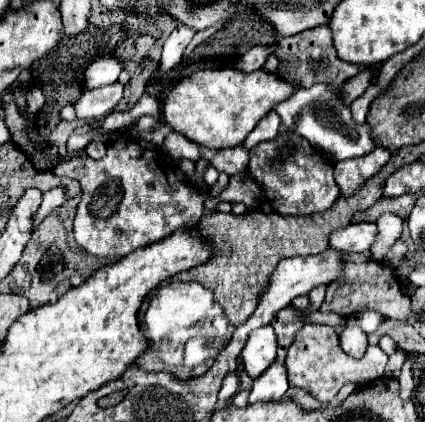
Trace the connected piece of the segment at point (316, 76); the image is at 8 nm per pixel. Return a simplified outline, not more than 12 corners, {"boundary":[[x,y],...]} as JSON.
{"boundary":[[328,25],[282,37],[274,73],[340,87],[360,71],[336,57]]}

